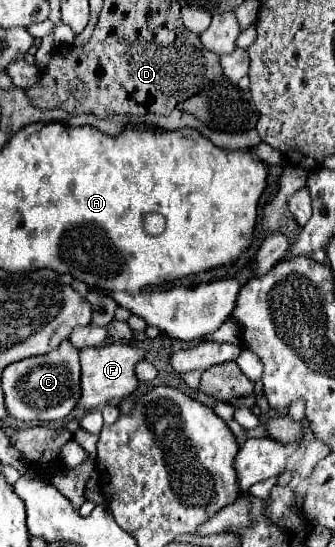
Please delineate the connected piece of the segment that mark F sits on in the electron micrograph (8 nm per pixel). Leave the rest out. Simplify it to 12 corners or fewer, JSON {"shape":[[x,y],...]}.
{"shape":[[130,344],[80,350],[84,412],[130,396],[134,364]]}

